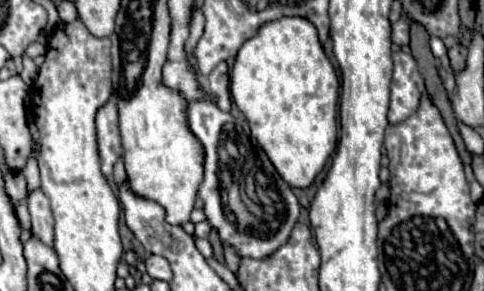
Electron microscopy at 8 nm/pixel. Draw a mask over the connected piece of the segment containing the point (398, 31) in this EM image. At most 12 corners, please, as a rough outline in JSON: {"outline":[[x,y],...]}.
{"outline":[[405,17],[393,23],[393,43],[409,45]]}

